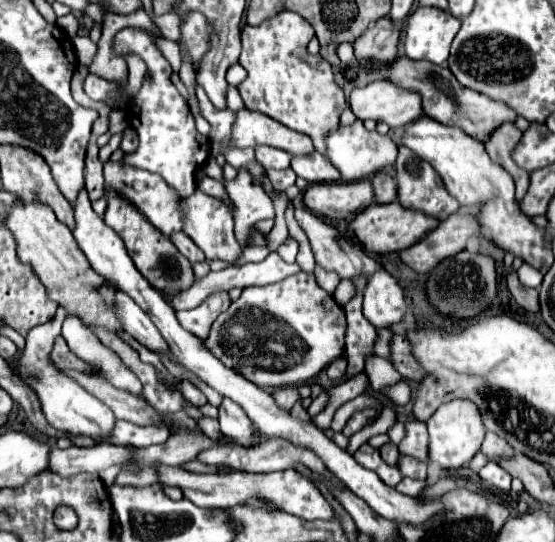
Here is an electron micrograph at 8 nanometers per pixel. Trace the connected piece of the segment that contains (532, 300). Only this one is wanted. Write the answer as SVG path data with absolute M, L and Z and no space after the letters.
M509 273L507 275L507 285L509 285L509 291L513 295L513 299L517 301L519 307L523 307L525 311L531 311L531 313L537 313L539 311L539 295L535 289L525 289L519 279L517 279L517 273Z

